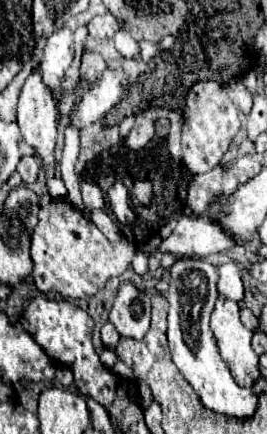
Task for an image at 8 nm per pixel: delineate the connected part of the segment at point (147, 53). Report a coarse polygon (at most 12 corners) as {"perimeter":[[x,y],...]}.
{"perimeter":[[140,41],[142,61],[160,55],[162,49],[156,43]]}

